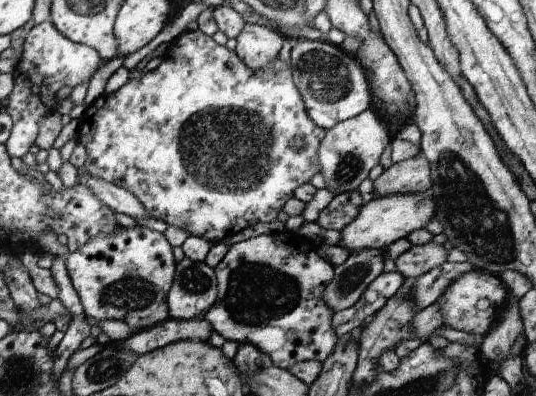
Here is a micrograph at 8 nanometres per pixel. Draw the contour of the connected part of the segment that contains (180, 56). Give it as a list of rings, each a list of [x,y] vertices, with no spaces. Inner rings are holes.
[[[186,30],[166,44],[163,61],[161,64],[146,73],[143,72],[140,79],[131,77],[124,86],[111,93],[101,95],[100,100],[95,100],[89,107],[86,115],[78,120],[76,141],[86,149],[87,159],[84,163],[85,171],[89,175],[98,177],[114,183],[116,186],[127,188],[127,191],[134,192],[136,196],[146,205],[151,217],[165,221],[167,225],[173,225],[184,230],[193,237],[200,237],[209,243],[223,242],[227,237],[233,237],[235,233],[243,231],[245,227],[261,223],[269,223],[277,220],[277,215],[286,207],[286,203],[294,197],[295,190],[302,185],[309,184],[313,175],[322,171],[319,160],[319,150],[326,139],[327,130],[319,127],[310,117],[301,92],[293,79],[293,67],[291,61],[283,61],[281,57],[271,62],[263,70],[251,71],[245,61],[238,56],[238,53],[228,49],[226,46],[217,45],[211,37],[201,30]],[[303,139],[303,145],[299,149],[293,147],[293,140]]]

